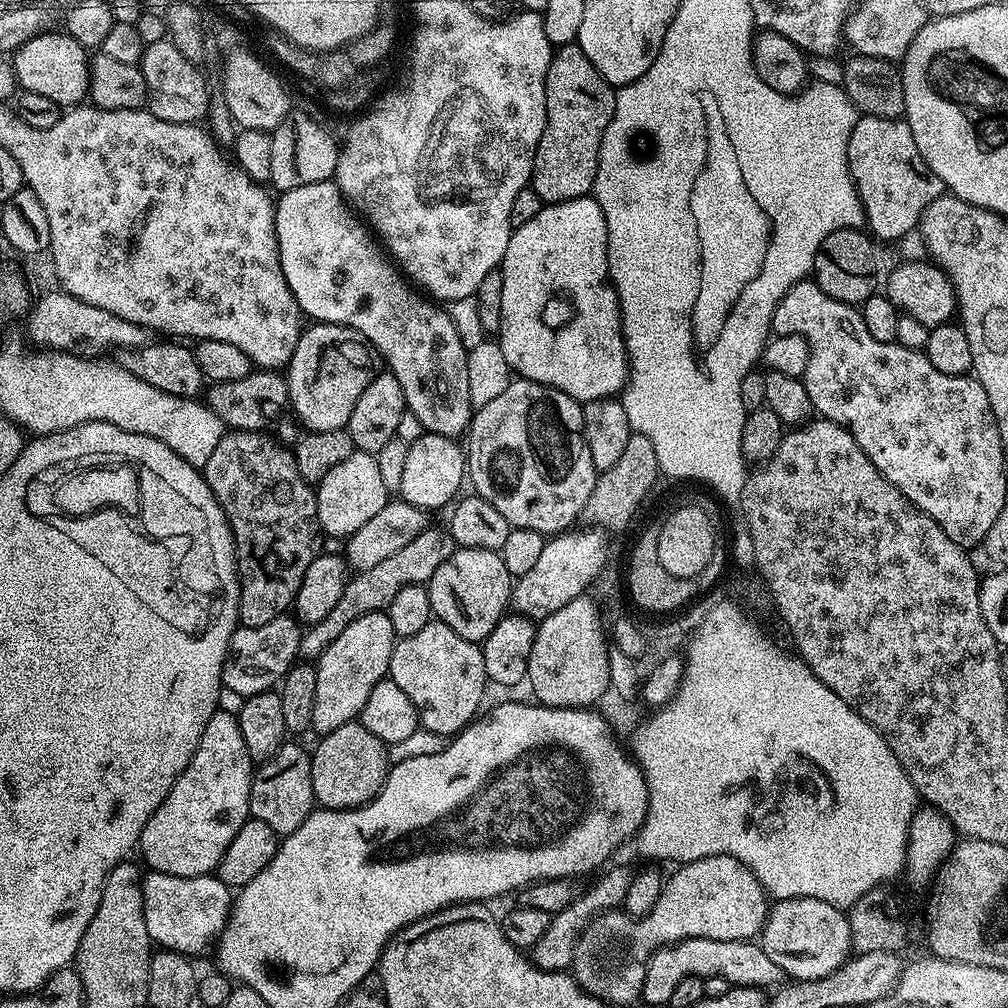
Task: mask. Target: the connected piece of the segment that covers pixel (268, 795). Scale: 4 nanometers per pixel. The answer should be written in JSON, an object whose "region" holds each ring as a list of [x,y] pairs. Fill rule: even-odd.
{"region":[[[285,742],[270,759],[263,761],[255,769],[250,786],[251,819],[266,822],[277,837],[289,836],[314,810],[316,795],[312,781],[312,757],[309,749],[303,748],[300,742]],[[296,743],[296,744],[292,744]]]}

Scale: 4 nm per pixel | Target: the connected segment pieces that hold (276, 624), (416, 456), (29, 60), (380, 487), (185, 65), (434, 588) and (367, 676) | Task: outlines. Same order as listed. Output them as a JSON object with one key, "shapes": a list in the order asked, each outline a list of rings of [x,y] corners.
{"shapes":[[[[292,614],[274,618],[274,622],[266,622],[266,626],[237,627],[230,638],[230,646],[222,666],[221,685],[245,698],[275,689],[285,674],[292,669],[292,665],[297,663],[301,635],[301,621]]],[[[425,432],[409,443],[398,489],[399,499],[425,510],[440,508],[448,503],[451,505],[461,495],[460,487],[466,484],[466,452],[456,444],[459,443],[453,437],[433,432]]],[[[41,30],[21,48],[17,48],[10,60],[16,71],[17,85],[23,91],[43,94],[62,106],[80,106],[89,95],[88,84],[92,80],[90,56],[85,47],[64,30]]],[[[352,451],[350,458],[346,458],[339,466],[334,466],[326,478],[315,485],[316,517],[320,523],[320,531],[325,537],[353,536],[382,506],[386,506],[390,499],[390,490],[386,482],[382,482],[382,473],[378,471],[378,462],[371,452]]],[[[168,38],[147,45],[139,66],[146,78],[147,111],[166,122],[194,124],[203,121],[208,112],[208,84],[199,72],[201,69],[187,61]]],[[[457,547],[450,558],[434,570],[426,587],[435,619],[462,634],[462,638],[482,642],[509,611],[513,583],[514,578],[506,570],[506,562],[502,562],[499,552]]],[[[387,611],[367,612],[362,614],[362,618],[350,622],[350,626],[346,626],[330,646],[326,646],[314,664],[318,690],[314,690],[313,733],[325,736],[359,717],[362,706],[366,706],[366,698],[370,698],[370,690],[388,676],[390,654],[394,654],[397,639]]]]}

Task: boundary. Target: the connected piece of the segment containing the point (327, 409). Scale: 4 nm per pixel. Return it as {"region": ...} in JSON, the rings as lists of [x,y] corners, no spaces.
{"region":[[[312,322],[301,331],[286,369],[290,408],[309,432],[338,430],[348,423],[354,402],[372,381],[374,349],[358,330],[341,324]]]}

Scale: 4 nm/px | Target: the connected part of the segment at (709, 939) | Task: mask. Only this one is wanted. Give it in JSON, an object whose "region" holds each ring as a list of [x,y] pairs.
{"region":[[[693,936],[690,940],[680,940],[677,944],[670,944],[667,948],[659,948],[652,955],[648,964],[648,973],[644,979],[644,991],[642,993],[643,1003],[667,1005],[674,990],[684,978],[696,976],[717,976],[726,978],[729,985],[737,988],[759,988],[761,990],[772,990],[785,979],[784,971],[770,959],[759,943],[752,940],[718,940],[715,936]]]}

